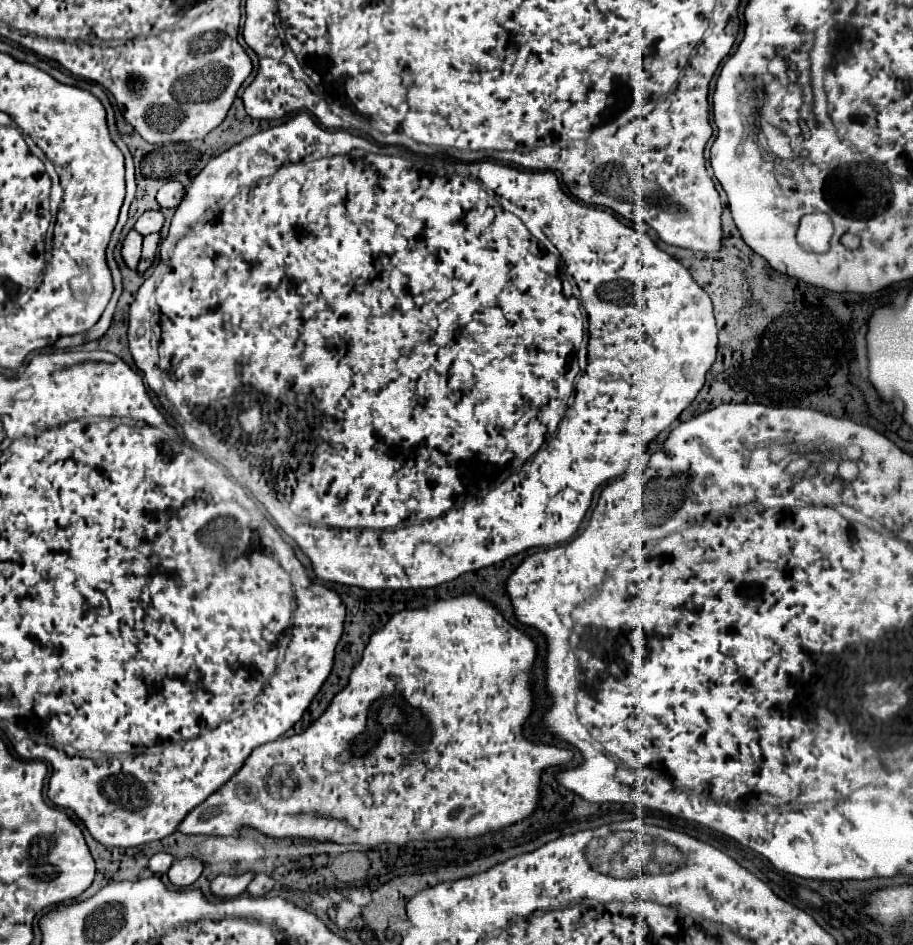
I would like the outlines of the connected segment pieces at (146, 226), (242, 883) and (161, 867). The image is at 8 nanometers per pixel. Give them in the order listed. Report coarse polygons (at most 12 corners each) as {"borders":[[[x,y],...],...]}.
{"borders":[[[147,210],[135,224],[143,236],[165,224],[161,210]],[[253,872],[241,876],[217,876],[211,882],[213,894],[233,898],[243,894]],[[159,852],[151,856],[149,868],[155,874],[165,874],[175,858]]]}

